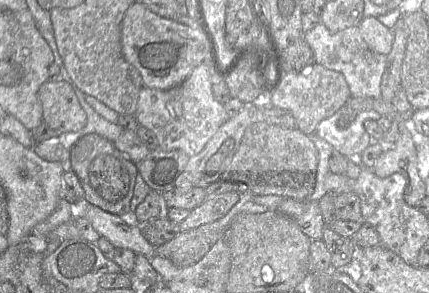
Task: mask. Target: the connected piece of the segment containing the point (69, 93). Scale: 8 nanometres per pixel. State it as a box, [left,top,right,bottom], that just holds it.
[38,80,87,133]

